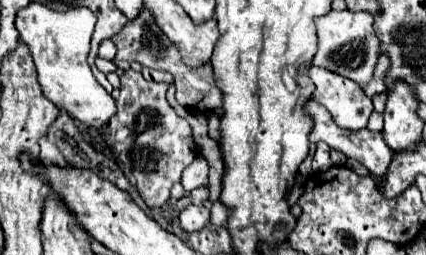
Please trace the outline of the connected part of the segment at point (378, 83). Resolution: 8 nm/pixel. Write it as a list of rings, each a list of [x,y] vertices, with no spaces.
[[[381,55],[381,57],[379,57],[379,67],[377,67],[377,71],[375,71],[375,79],[373,79],[371,83],[367,83],[367,87],[363,87],[363,91],[365,91],[369,97],[373,97],[375,93],[387,91],[387,83],[385,83],[387,71],[389,71],[389,67],[385,65],[385,55]]]

